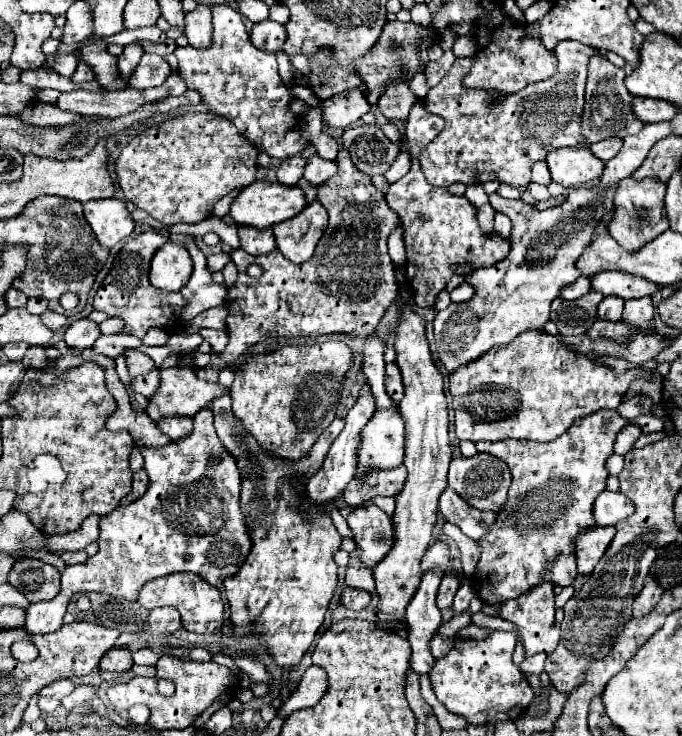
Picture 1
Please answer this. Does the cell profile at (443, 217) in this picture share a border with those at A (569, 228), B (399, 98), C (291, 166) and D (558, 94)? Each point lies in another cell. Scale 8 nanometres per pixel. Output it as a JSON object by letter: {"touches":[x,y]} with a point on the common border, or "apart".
{"A":{"touches":[494,264]},"B":{"touches":[411,108]},"C":"apart","D":{"touches":[427,147]}}

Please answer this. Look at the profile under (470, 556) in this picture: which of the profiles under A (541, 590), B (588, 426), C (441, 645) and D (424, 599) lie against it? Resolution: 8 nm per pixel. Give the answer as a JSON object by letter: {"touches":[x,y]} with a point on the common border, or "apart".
{"A":"apart","B":{"touches":[478,560]},"C":"apart","D":"apart"}

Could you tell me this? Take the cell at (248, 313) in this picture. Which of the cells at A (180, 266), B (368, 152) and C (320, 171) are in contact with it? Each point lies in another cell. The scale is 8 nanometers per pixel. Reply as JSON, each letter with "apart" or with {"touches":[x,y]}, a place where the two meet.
{"A":"apart","B":{"touches":[353,162]},"C":{"touches":[332,176]}}

